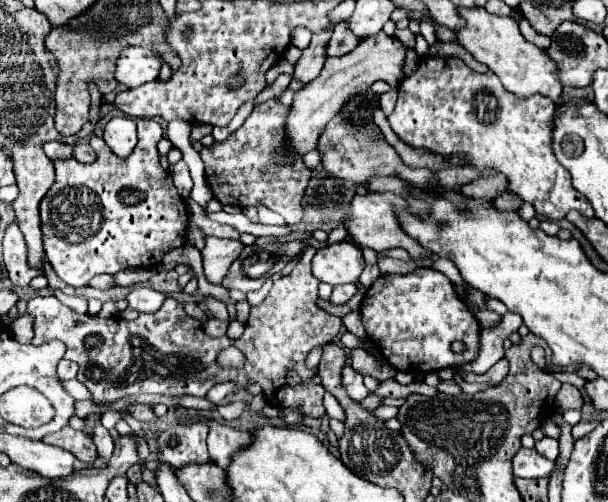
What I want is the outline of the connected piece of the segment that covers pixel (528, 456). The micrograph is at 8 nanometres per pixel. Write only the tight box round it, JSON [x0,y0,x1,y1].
[512,447,554,479]

